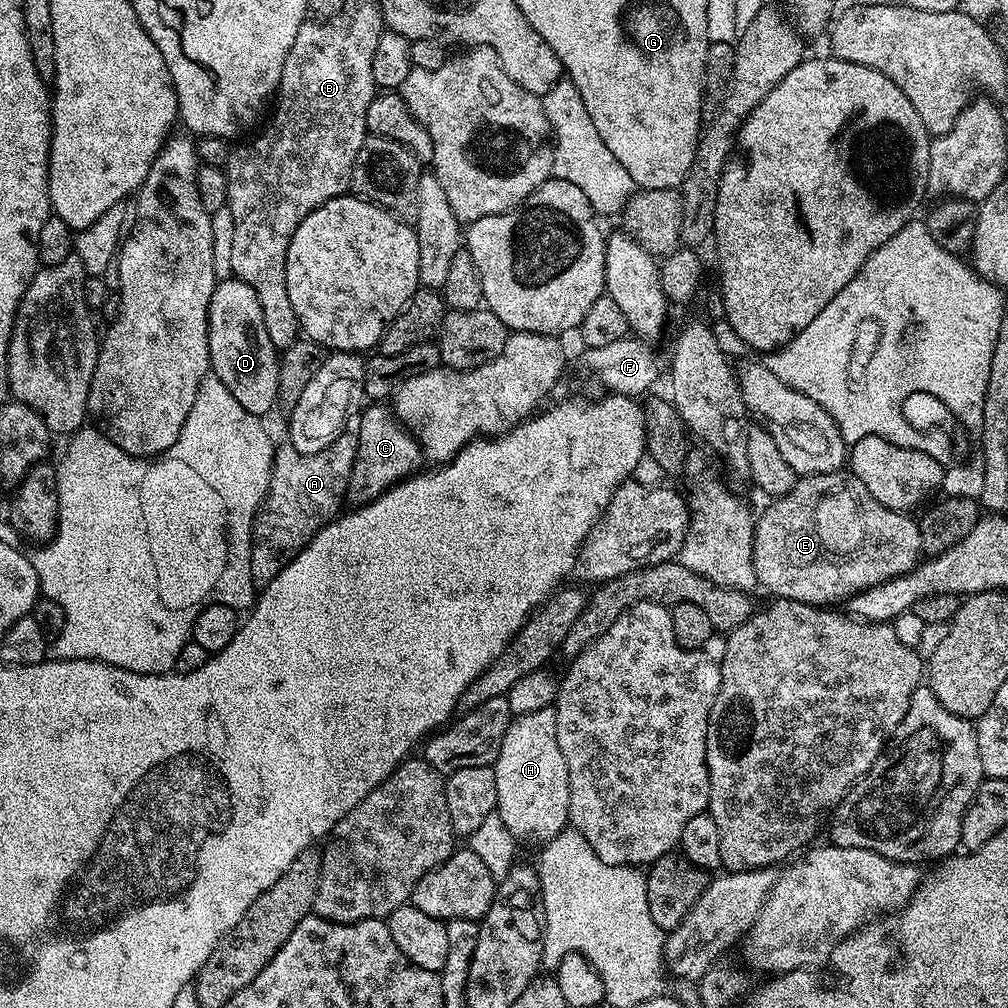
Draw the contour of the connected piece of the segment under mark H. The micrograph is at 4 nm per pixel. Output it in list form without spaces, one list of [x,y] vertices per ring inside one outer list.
[[[555,707],[517,716],[502,738],[502,750],[494,765],[496,810],[507,831],[517,842],[529,840],[543,846],[569,827],[570,786],[566,758],[558,746],[558,718]]]

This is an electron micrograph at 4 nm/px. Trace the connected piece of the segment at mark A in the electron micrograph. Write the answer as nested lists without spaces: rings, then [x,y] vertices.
[[[348,430],[318,454],[303,456],[291,446],[283,447],[275,449],[268,493],[252,524],[251,569],[256,582],[274,579],[312,541],[316,531],[337,515],[356,457],[356,438]]]

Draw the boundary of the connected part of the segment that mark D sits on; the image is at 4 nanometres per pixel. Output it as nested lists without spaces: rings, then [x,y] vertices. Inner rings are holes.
[[[233,278],[217,283],[208,307],[208,363],[226,390],[230,390],[250,414],[263,417],[264,412],[277,407],[280,394],[278,350],[274,342],[270,342],[270,334],[266,334],[258,294],[246,286],[246,282]]]

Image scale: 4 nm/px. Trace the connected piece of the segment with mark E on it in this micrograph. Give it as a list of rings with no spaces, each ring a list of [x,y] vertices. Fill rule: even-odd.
[[[841,470],[839,472],[831,472],[830,474],[801,476],[797,479],[796,485],[786,495],[775,497],[769,504],[772,505],[761,516],[759,513],[758,519],[754,524],[752,557],[754,558],[754,570],[756,571],[757,581],[761,585],[765,584],[773,592],[771,594],[773,597],[782,600],[797,600],[803,604],[815,604],[817,606],[831,605],[831,600],[844,602],[858,592],[865,592],[867,588],[878,586],[882,582],[894,579],[896,576],[906,576],[908,571],[916,567],[921,559],[922,545],[920,542],[919,523],[915,519],[911,520],[913,518],[911,515],[895,512],[878,503],[874,498],[874,494],[870,494],[870,490],[866,490],[866,486],[862,486],[862,482],[858,482],[858,478],[853,476],[851,471]]]

